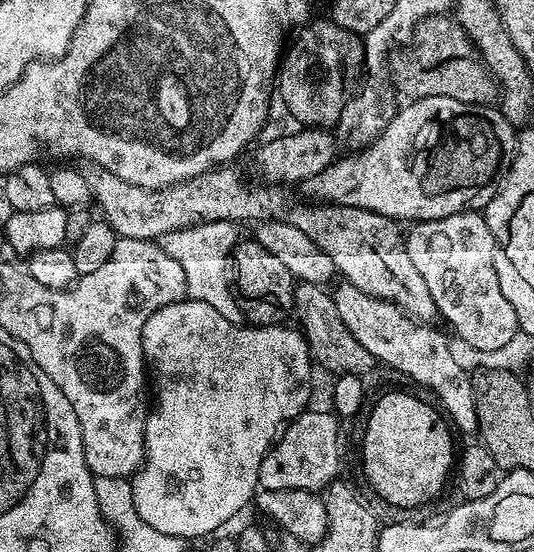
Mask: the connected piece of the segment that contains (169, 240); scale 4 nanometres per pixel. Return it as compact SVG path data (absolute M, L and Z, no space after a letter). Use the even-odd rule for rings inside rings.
M211 219L198 221L193 225L183 225L177 229L171 229L161 236L160 246L168 257L172 257L184 269L184 281L186 282L186 294L191 299L204 301L204 305L212 305L228 321L242 323L244 316L234 299L232 286L232 252L240 242L240 236L233 222L228 219ZM219 243L222 248L218 255L214 252L214 246Z

